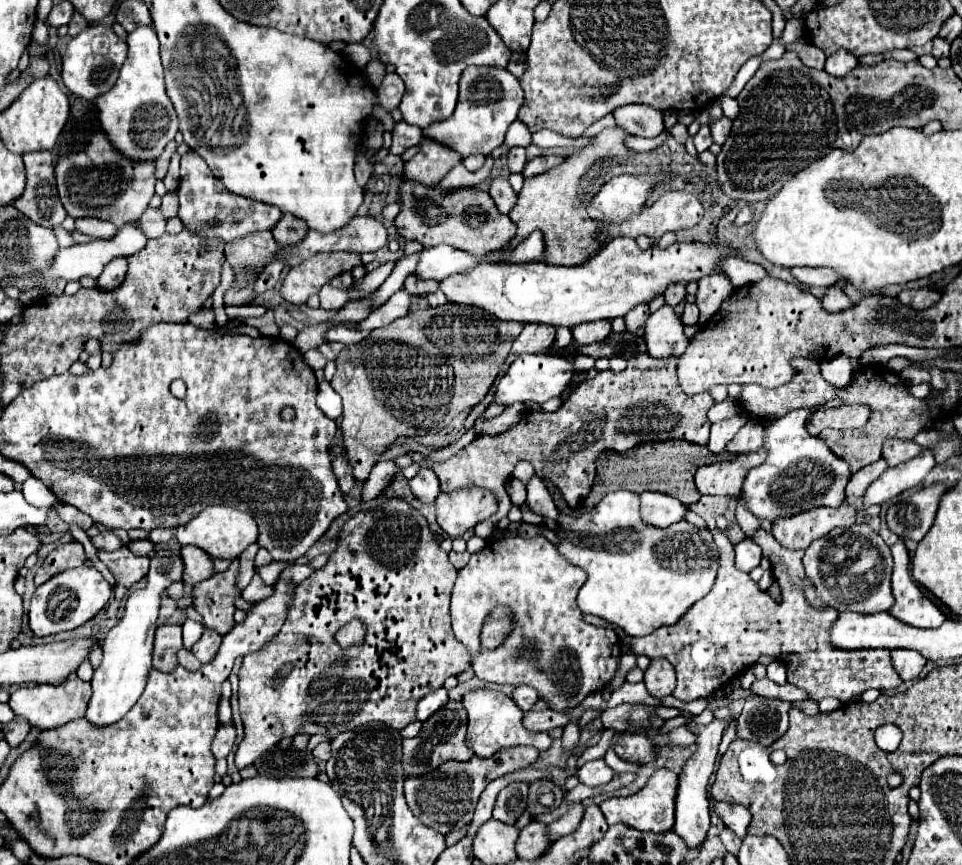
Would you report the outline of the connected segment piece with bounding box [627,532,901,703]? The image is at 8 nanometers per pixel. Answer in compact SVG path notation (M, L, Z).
M723 532L713 533L715 545L719 549L719 571L715 585L709 595L705 595L701 601L697 601L677 623L669 627L661 627L645 637L631 637L627 647L635 655L645 655L649 659L665 657L673 663L677 671L677 689L673 691L673 697L681 701L691 701L709 695L713 689L721 685L729 685L733 677L741 675L749 665L757 663L761 655L771 655L775 659L787 661L791 653L801 655L801 665L795 671L787 671L787 681L805 689L809 693L809 699L819 703L823 697L835 697L839 701L849 701L853 695L861 695L867 689L895 689L901 685L901 677L895 673L889 657L889 649L857 649L857 651L841 651L835 649L829 643L829 627L837 619L835 609L817 611L807 605L807 601L801 597L803 593L797 587L797 581L789 581L789 605L775 603L767 593L759 591L757 583L751 581L751 577L743 571L739 571L733 563L733 545Z

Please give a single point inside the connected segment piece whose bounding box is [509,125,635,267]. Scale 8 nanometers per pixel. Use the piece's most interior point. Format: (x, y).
(554, 202)

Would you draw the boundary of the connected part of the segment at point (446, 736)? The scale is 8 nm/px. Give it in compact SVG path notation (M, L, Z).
M449 701L441 709L437 709L421 727L419 735L413 739L403 739L403 769L405 777L409 775L423 775L433 769L437 769L441 763L447 759L457 759L457 761L467 761L473 757L473 751L465 745L465 729L467 717L465 717L465 707L461 701Z

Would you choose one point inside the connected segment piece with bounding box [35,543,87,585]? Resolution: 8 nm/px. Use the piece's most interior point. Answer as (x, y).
(71, 554)

